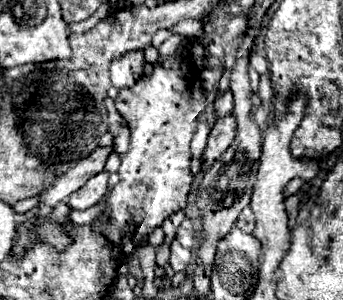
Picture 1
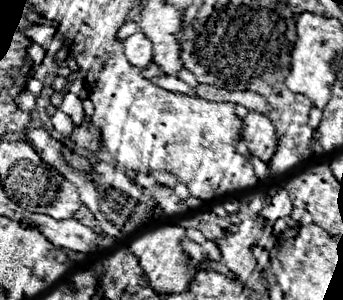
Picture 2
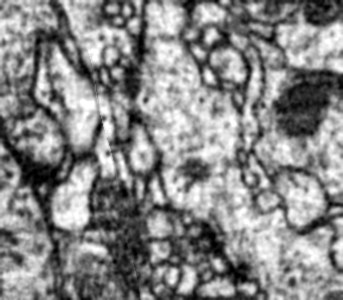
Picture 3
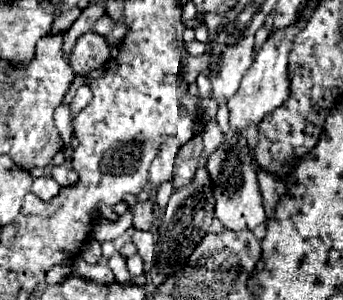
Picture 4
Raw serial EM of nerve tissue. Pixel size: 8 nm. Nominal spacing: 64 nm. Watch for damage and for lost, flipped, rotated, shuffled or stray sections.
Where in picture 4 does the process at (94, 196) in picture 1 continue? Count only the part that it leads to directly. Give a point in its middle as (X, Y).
(45, 188)

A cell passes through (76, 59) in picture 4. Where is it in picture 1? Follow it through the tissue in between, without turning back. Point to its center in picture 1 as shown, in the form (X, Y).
(123, 72)

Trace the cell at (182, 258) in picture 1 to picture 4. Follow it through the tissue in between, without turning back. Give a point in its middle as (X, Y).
(143, 239)

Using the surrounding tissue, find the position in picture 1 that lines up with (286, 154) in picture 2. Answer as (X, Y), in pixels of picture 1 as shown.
(122, 38)

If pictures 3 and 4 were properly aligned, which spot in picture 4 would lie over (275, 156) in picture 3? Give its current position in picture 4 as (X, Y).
(43, 138)

